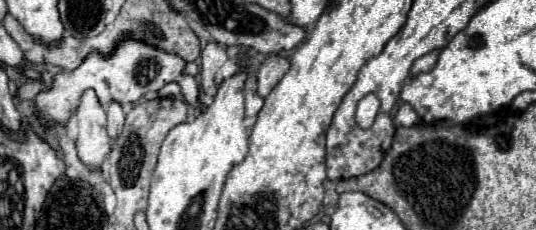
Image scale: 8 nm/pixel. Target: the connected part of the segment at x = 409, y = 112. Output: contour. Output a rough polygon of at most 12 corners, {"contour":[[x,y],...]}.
{"contour":[[405,102],[394,117],[395,126],[411,127],[419,122],[417,112]]}

